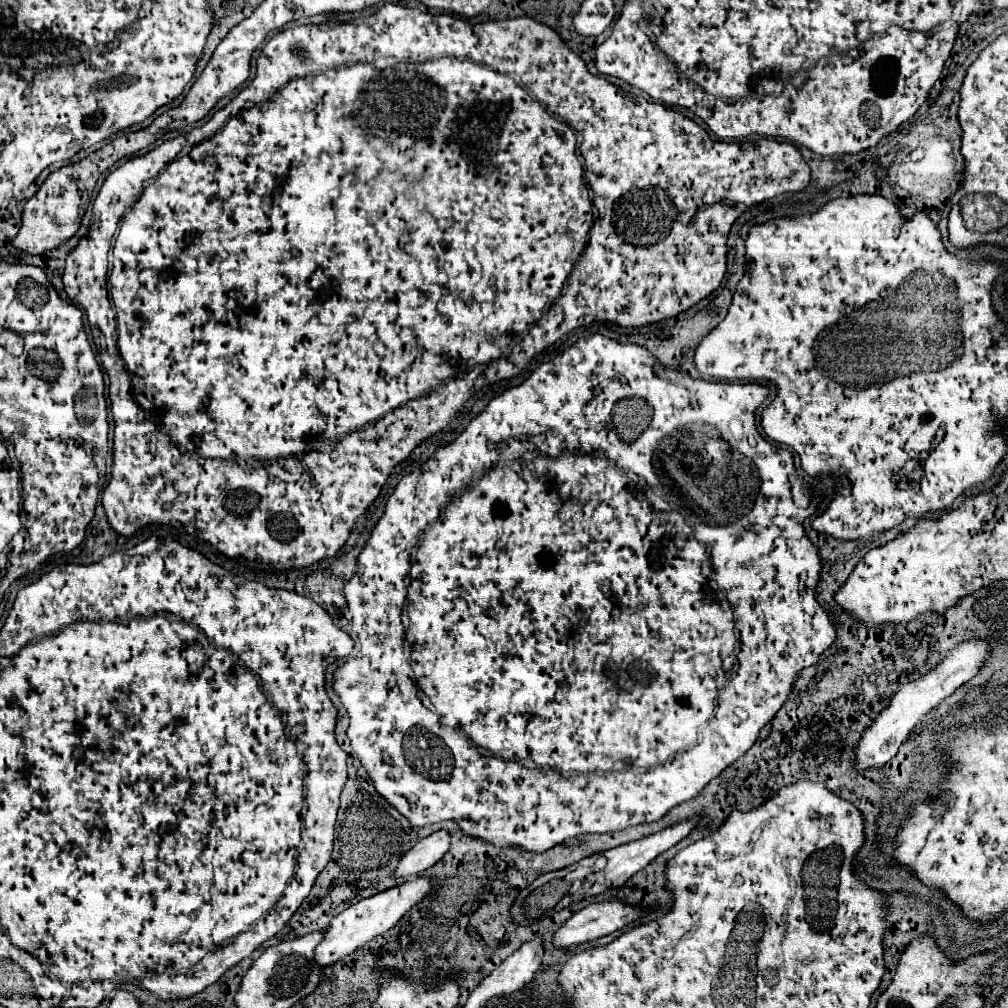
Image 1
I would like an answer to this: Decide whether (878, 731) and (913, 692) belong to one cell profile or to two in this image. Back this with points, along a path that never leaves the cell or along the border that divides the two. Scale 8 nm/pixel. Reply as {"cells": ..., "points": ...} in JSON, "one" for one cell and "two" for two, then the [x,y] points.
{"cells":"one","points":[[896,712]]}

